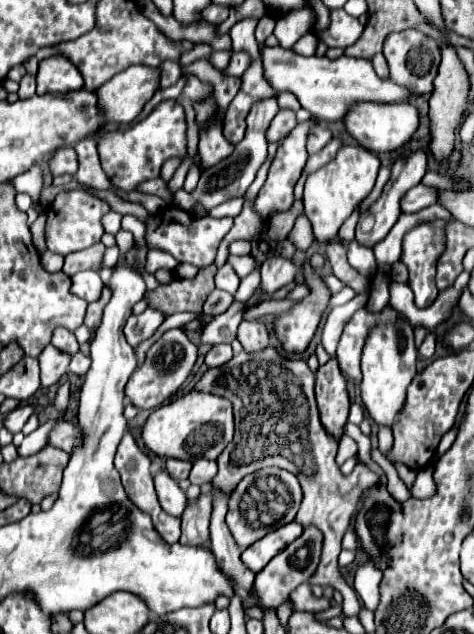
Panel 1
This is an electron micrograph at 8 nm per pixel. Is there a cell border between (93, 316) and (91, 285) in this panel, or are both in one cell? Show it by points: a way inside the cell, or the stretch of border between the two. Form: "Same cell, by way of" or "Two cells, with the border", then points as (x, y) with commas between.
Two cells, with the border (89, 303), (96, 302), (96, 300), (100, 299), (102, 290), (105, 288), (105, 286)

